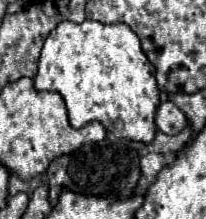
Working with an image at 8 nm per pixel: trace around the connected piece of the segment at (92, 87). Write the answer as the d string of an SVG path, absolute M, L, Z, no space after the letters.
M91 19L83 23L59 23L43 43L35 89L57 89L67 103L73 127L99 121L115 137L141 143L151 143L157 133L155 111L159 107L159 89L153 65L145 57L139 37L125 23L105 25Z

